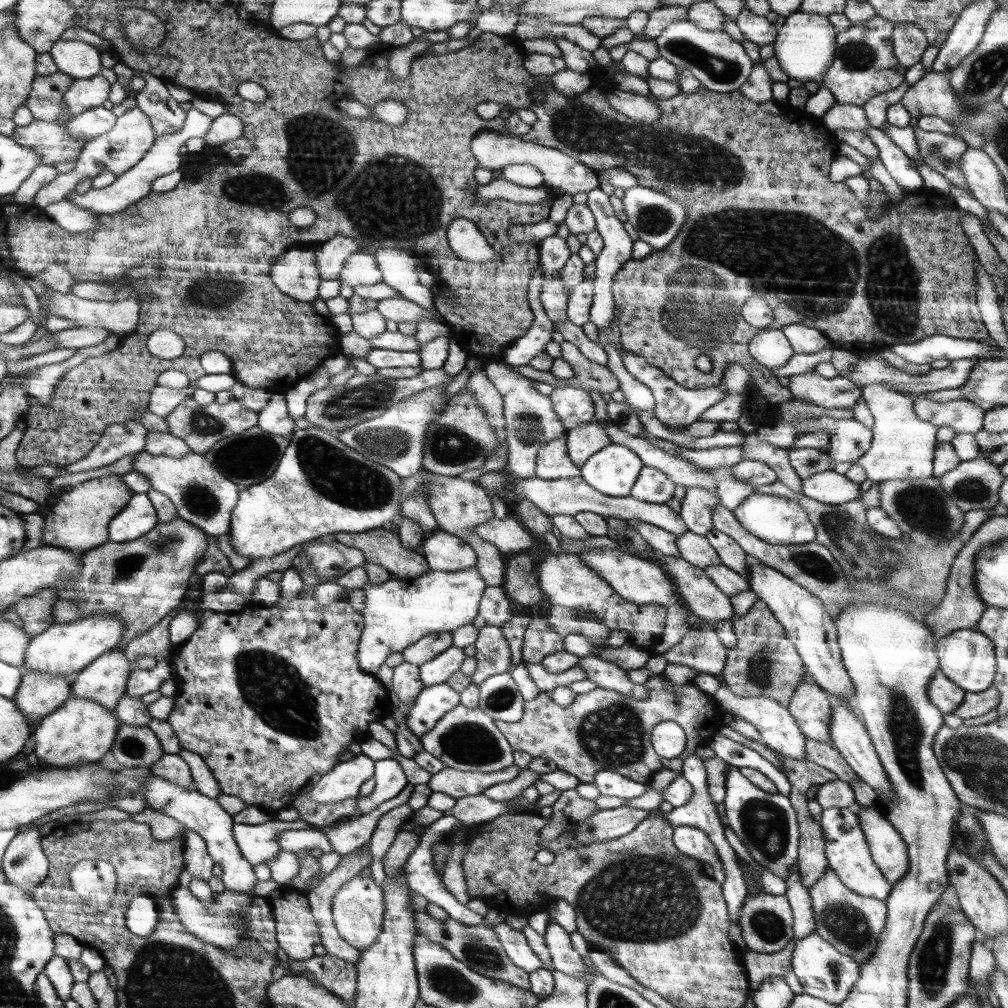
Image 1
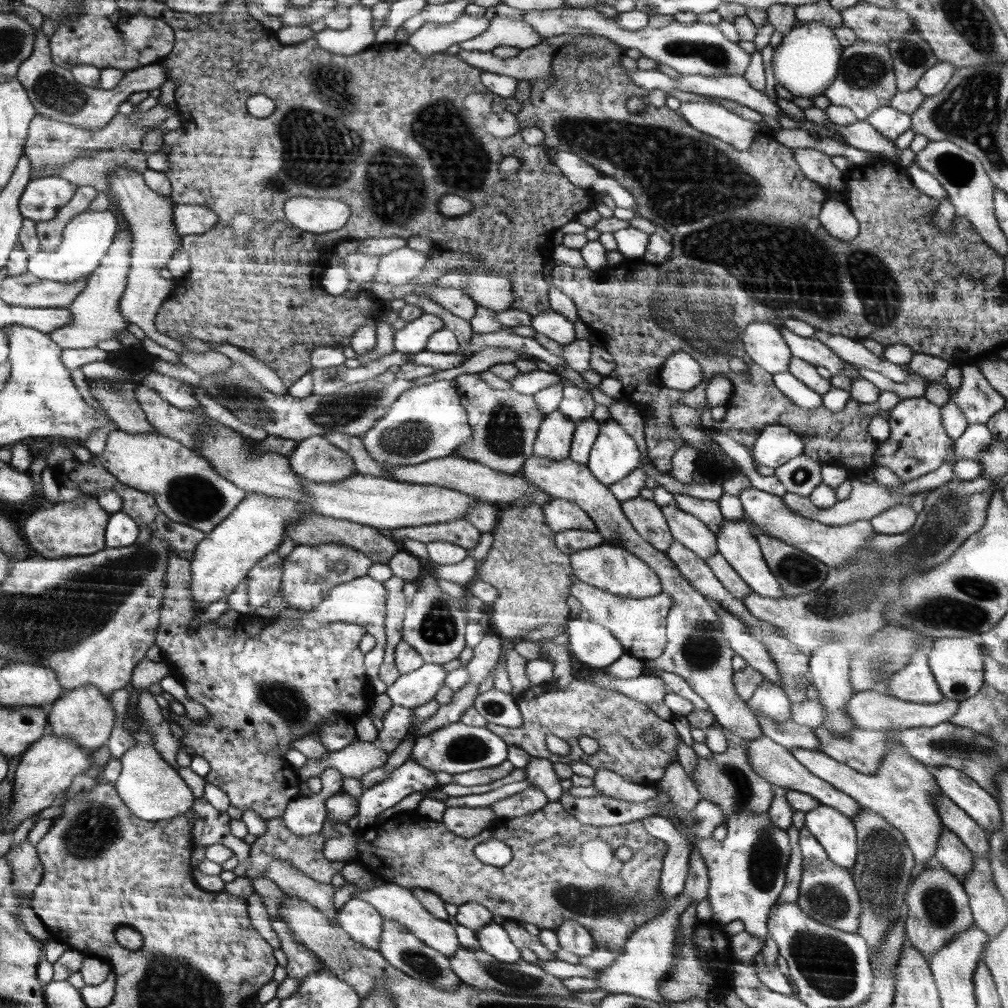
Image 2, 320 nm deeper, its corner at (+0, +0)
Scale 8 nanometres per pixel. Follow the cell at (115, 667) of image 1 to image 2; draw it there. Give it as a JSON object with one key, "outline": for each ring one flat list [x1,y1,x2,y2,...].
{"outline":[[86,684,86,686,74,690,65,691,51,705,50,733,58,736,70,736,82,748,86,748,90,752,100,748,108,740,108,736,114,728,114,710,112,710,106,695,102,694,101,689,96,688,95,684]]}

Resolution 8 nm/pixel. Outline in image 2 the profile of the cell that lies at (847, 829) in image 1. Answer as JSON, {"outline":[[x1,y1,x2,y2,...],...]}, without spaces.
{"outline":[[821,804,805,813,805,827,838,866,853,867,858,856,857,832,852,819]]}

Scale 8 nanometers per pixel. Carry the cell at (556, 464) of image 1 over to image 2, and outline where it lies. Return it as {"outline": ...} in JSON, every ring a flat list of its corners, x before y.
{"outline":[[556,409,544,416,533,447,533,454,552,460,564,460,572,450,576,424]]}

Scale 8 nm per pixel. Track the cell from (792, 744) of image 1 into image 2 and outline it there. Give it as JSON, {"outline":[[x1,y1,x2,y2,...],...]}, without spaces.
{"outline":[[772,682,760,683,753,698,745,701,755,716,766,715,775,723,791,720,791,700,783,696,782,688]]}

